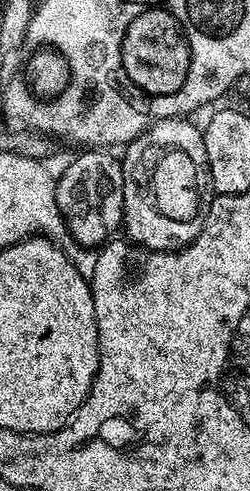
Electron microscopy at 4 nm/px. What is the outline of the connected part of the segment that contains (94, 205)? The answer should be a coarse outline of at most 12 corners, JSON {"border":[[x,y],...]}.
{"border":[[86,149],[57,176],[75,241],[101,248],[123,222],[122,160]]}

